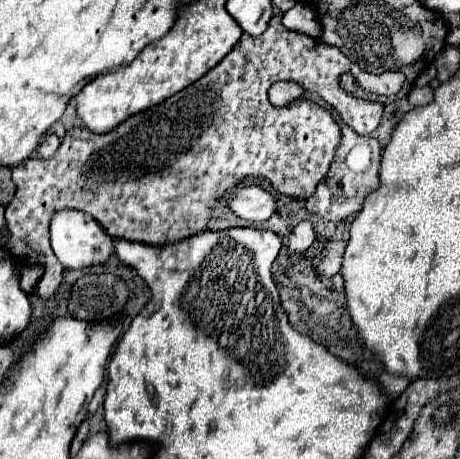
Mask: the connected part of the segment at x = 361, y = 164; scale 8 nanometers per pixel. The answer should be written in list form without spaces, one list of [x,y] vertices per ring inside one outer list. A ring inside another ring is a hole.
[[[340,123],[340,131],[342,137],[334,153],[332,169],[328,177],[316,187],[314,195],[306,199],[306,209],[310,213],[334,223],[346,219],[348,215],[358,213],[364,205],[366,195],[378,187],[378,169],[380,169],[380,155],[382,155],[382,147],[376,139],[354,135],[354,131],[350,131],[350,127],[346,127],[344,123]]]

